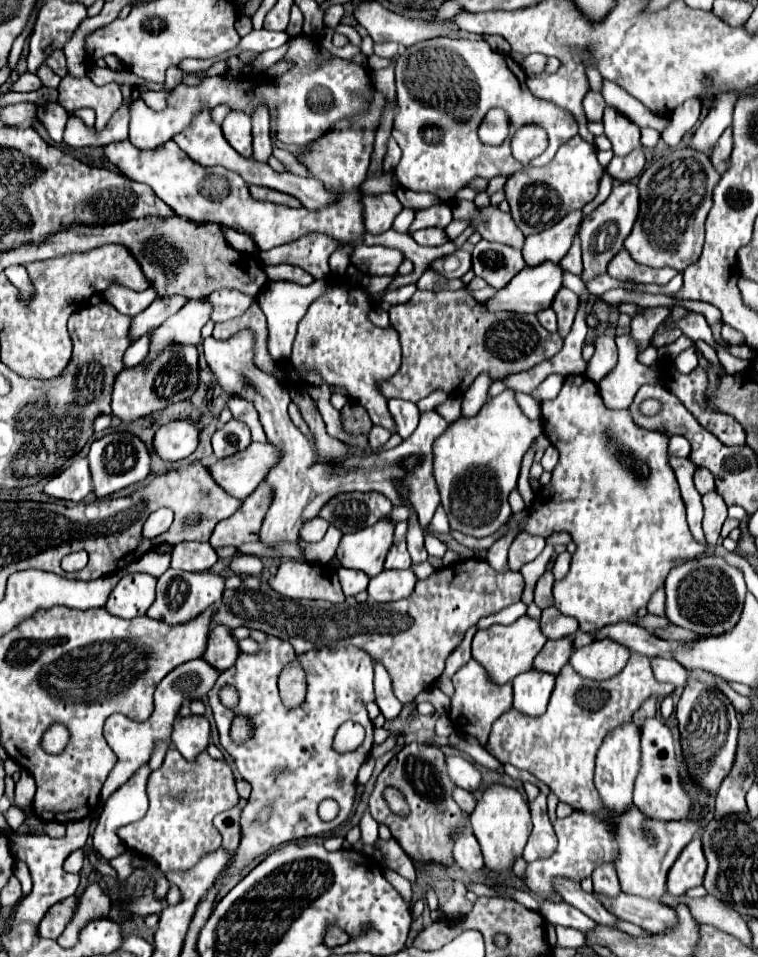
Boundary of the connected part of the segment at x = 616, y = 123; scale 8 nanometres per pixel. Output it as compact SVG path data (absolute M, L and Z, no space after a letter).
M605 107L603 125L604 134L613 143L615 155L627 155L635 147L641 145L639 143L639 127L635 123L627 121L627 117L623 117L623 113L619 113L617 109Z

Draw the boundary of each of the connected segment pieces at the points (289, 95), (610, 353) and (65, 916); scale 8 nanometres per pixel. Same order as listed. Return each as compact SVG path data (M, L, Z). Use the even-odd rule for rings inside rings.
M297 35L289 39L289 49L283 59L291 61L293 67L279 79L269 83L255 83L249 79L225 81L223 77L207 77L193 87L177 85L171 91L167 107L163 111L149 109L141 99L133 101L129 105L129 141L139 149L155 149L189 127L193 117L203 109L227 105L231 111L243 111L251 115L261 103L269 109L269 115L275 115L275 137L283 145L307 145L323 137L331 129L331 125L335 125L335 121L365 111L365 91L371 87L367 71L353 61L331 55L327 49L323 49L317 35Z
M597 335L595 337L595 355L587 363L587 377L595 383L599 383L613 367L617 361L617 347L615 339L607 335Z
M75 895L55 903L43 917L43 921L39 925L39 935L47 937L47 939L57 939L63 933L63 929L71 923L77 905L79 905L79 897L75 897Z

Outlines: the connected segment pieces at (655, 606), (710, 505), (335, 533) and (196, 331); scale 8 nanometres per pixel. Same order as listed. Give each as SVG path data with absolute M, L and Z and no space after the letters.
M659 589L649 601L649 613L665 615L665 589Z
M711 491L707 495L703 495L703 507L705 507L705 517L703 517L703 533L705 539L711 547L717 545L721 527L727 519L727 505L725 501L719 497L719 493Z
M331 525L325 533L325 537L317 543L307 543L299 539L299 545L303 551L303 560L320 565L328 564L335 556L341 535L343 533Z
M191 299L169 317L149 339L149 353L145 363L155 361L167 345L199 345L201 329L209 321L211 305L205 299Z

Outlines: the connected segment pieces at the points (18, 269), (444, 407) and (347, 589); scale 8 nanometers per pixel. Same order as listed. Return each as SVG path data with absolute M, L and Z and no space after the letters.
M13 265L13 267L7 267L7 269L5 269L5 275L7 275L7 279L9 279L15 287L21 287L25 281L29 281L27 271L25 271L25 267L23 267L23 265Z
M449 397L445 403L437 405L435 411L447 421L447 423L453 423L461 417L461 397Z
M339 567L337 569L337 575L339 575L339 581L341 581L341 589L345 593L347 599L355 597L357 593L365 591L367 589L367 583L369 583L369 577L365 573L359 573L355 569L345 569L345 567Z

